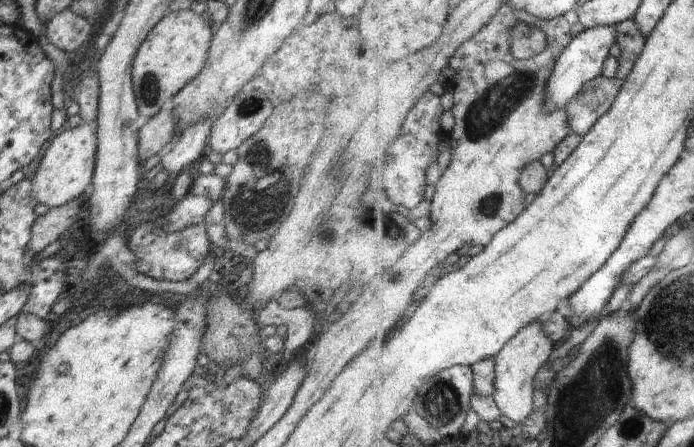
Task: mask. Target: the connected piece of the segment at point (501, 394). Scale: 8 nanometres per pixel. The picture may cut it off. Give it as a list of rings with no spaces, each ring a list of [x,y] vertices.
[[[546,319],[538,320],[524,328],[505,347],[497,357],[496,392],[494,394],[498,406],[503,414],[516,423],[524,423],[534,413],[534,392],[536,392],[536,378],[540,370],[550,360],[554,348],[558,347],[556,340],[546,332]]]

